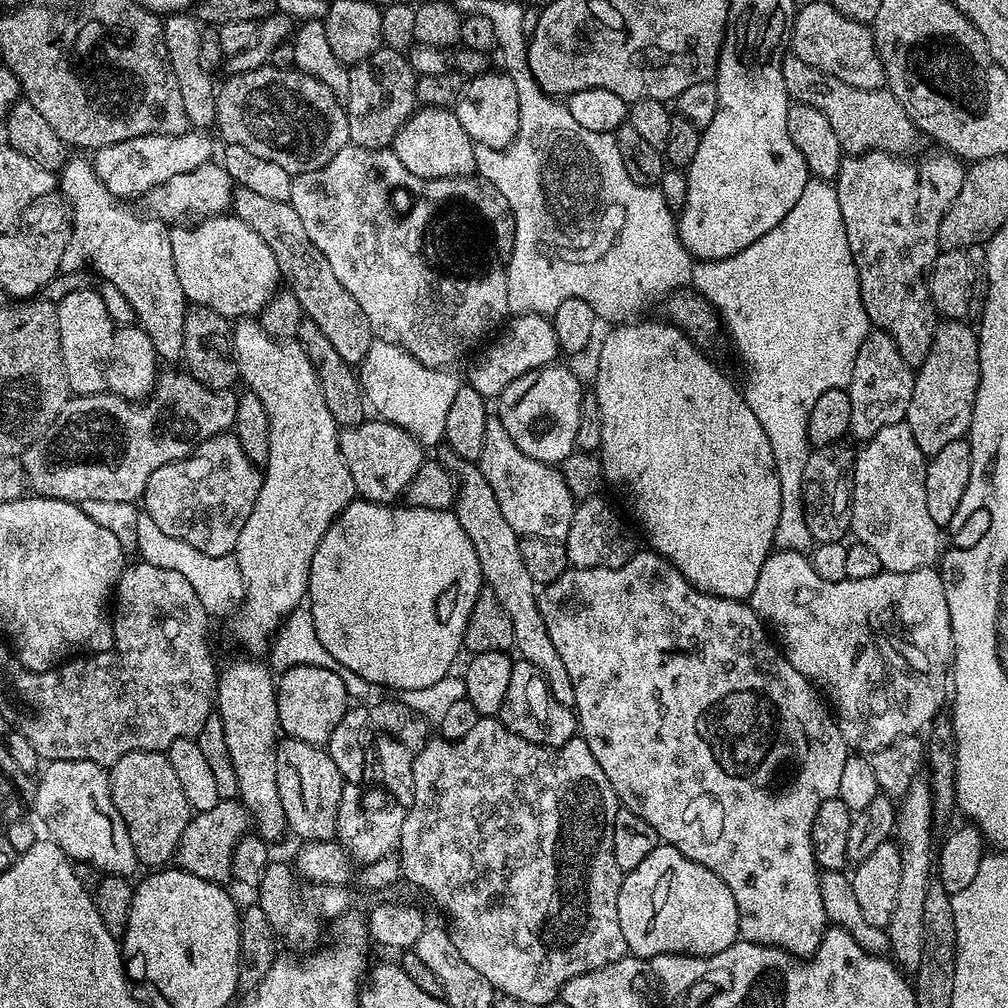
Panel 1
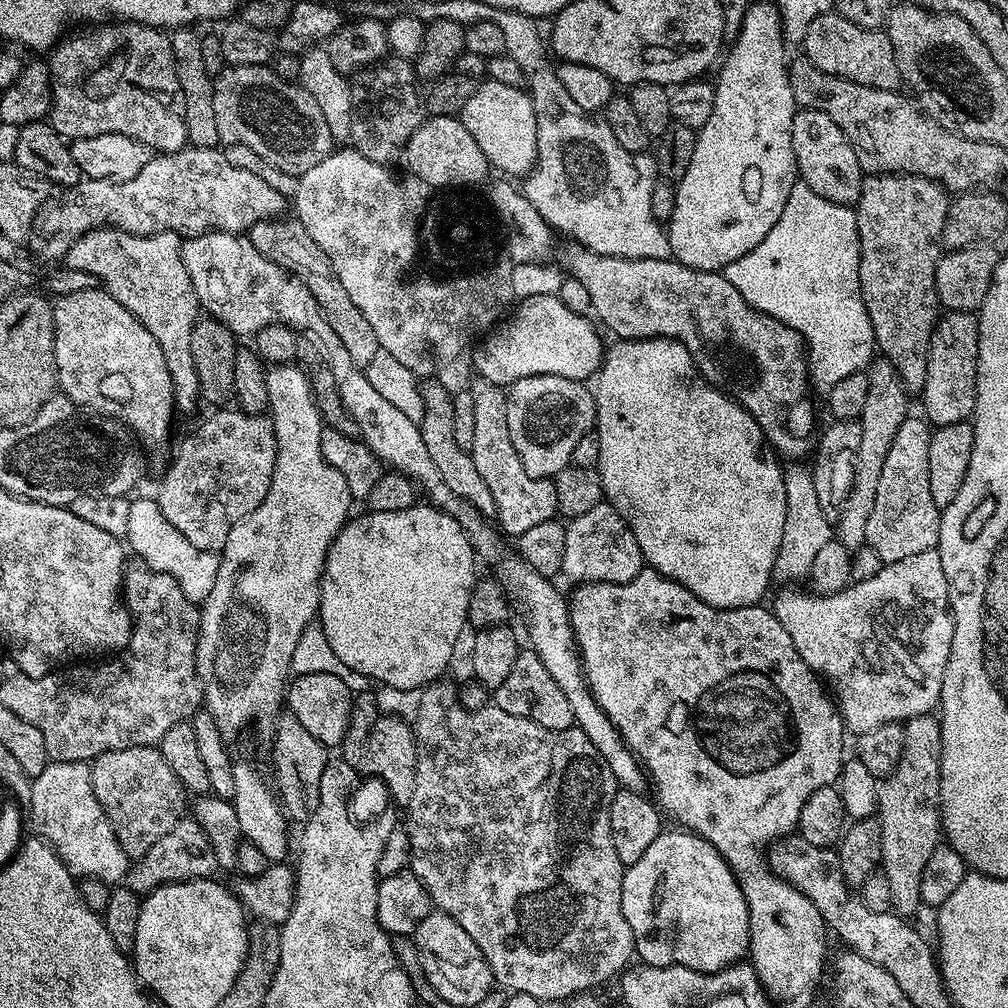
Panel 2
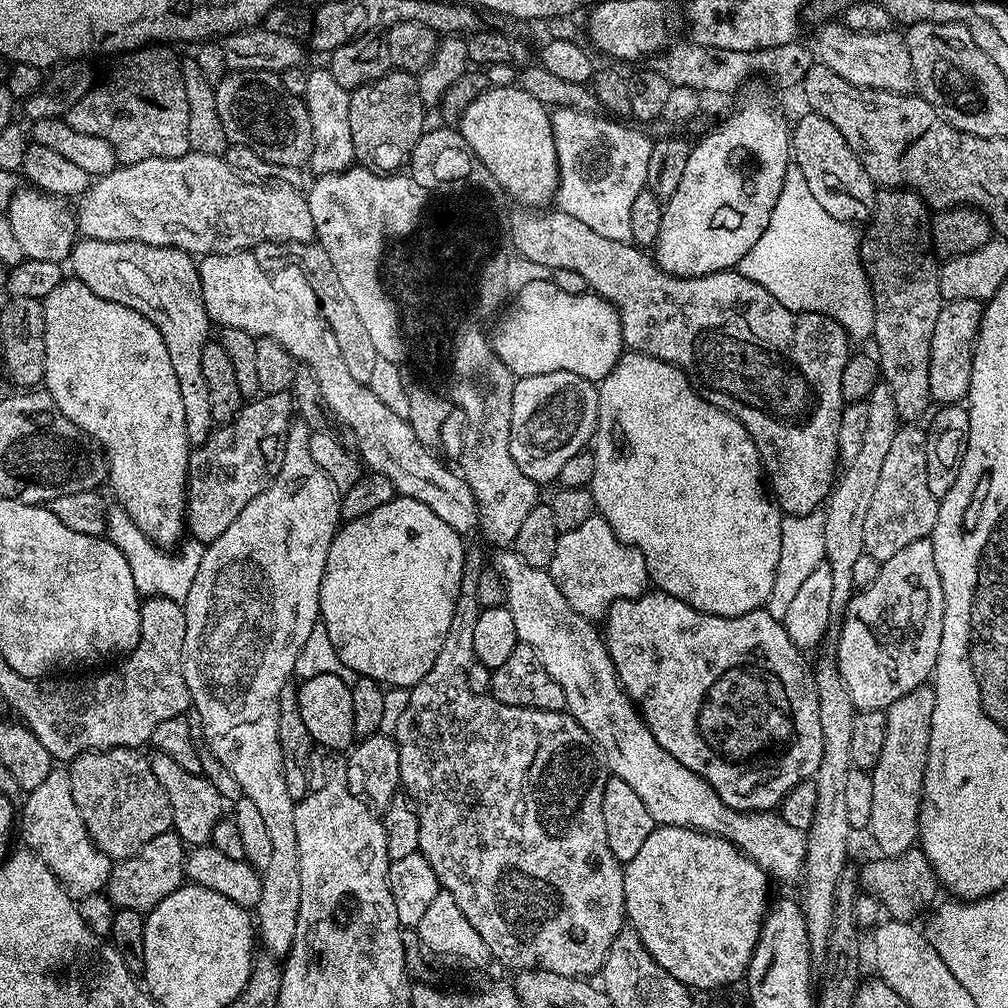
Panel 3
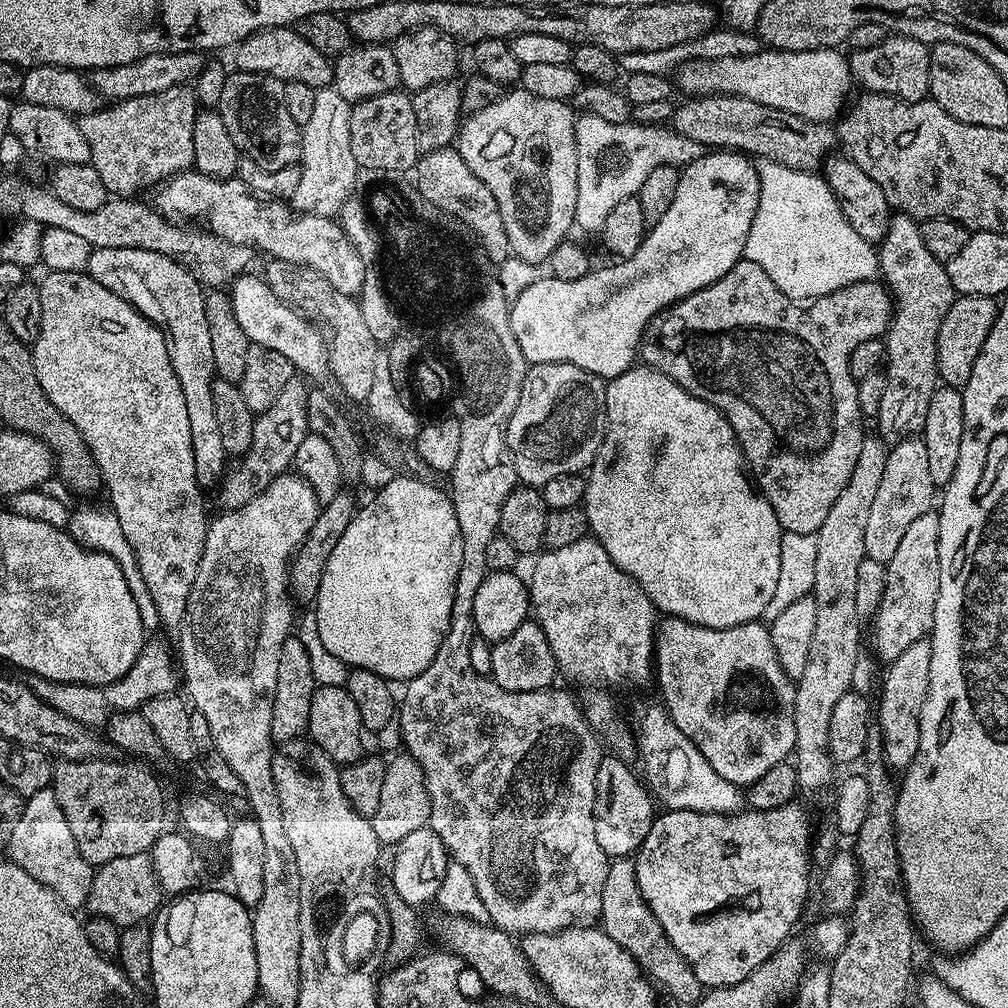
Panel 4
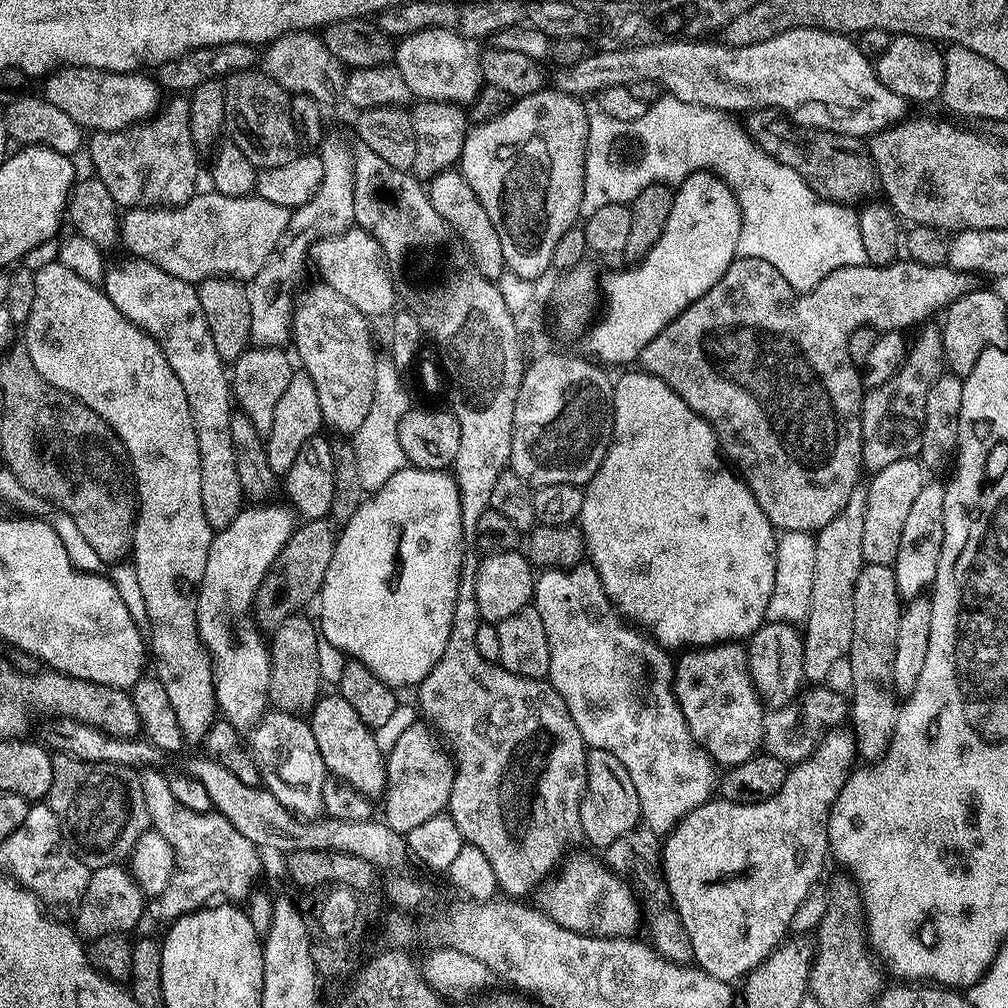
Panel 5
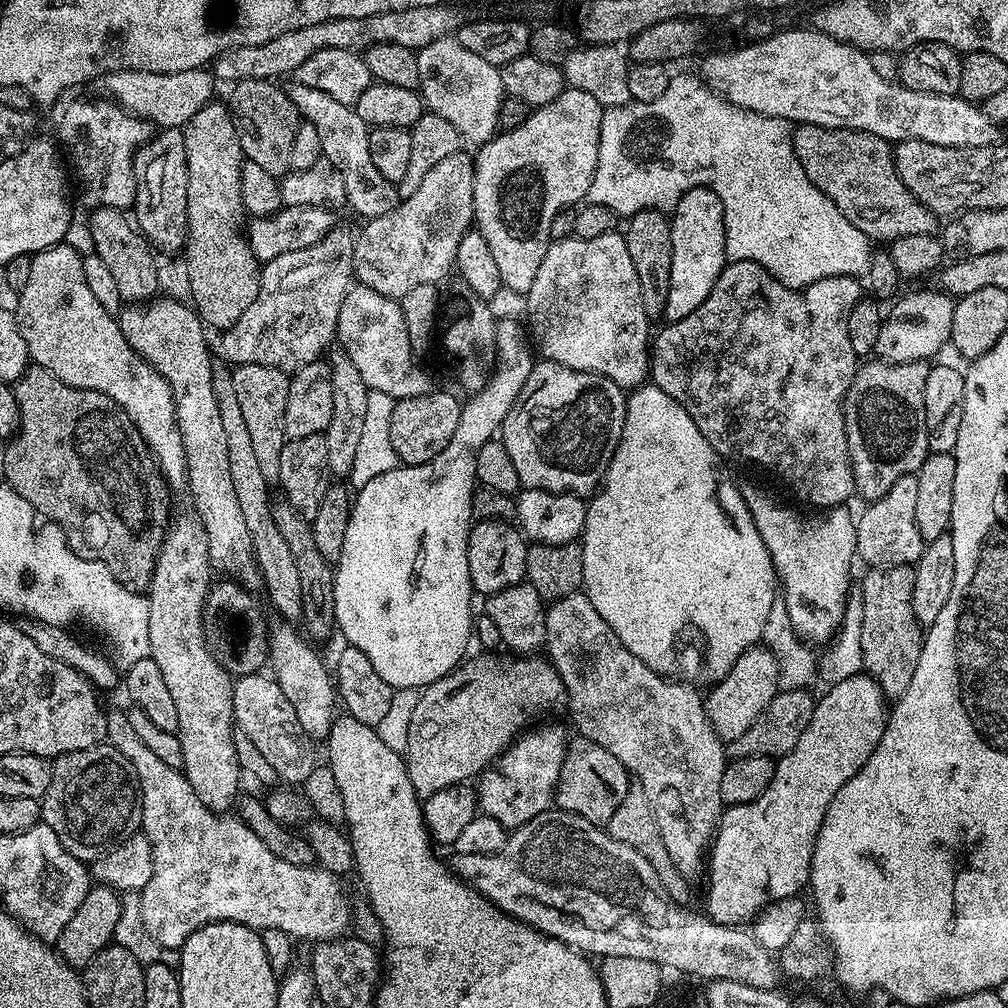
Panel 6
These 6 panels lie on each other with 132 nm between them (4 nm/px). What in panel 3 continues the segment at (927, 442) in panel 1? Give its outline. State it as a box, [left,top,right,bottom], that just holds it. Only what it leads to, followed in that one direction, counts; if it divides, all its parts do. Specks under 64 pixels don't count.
[930,300,984,405]

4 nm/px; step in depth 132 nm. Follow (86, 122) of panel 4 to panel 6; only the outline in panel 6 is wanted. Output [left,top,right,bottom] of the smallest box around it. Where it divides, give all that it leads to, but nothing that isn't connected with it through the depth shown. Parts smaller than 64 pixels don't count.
[132,128,188,252]

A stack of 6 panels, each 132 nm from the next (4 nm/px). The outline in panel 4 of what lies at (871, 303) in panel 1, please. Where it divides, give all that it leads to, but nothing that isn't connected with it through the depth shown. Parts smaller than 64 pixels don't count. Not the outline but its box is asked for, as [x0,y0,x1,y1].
[874,214,958,442]

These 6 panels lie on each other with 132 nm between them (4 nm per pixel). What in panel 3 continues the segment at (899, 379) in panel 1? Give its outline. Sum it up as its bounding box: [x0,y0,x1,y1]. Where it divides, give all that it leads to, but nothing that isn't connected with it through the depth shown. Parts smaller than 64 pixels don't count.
[823,383,902,614]

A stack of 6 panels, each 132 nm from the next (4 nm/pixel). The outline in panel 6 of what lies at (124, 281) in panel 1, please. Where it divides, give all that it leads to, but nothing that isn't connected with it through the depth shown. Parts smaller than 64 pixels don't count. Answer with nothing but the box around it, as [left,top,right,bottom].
[118,298,253,568]

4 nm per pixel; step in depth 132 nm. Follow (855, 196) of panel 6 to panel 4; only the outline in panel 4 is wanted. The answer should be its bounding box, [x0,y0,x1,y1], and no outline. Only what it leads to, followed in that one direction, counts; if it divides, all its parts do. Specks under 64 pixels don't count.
[670,96,838,172]

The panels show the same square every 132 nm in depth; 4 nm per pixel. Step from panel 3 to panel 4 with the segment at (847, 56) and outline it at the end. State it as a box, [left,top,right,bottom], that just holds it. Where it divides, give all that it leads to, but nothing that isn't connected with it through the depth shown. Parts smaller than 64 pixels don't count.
[851,34,930,104]

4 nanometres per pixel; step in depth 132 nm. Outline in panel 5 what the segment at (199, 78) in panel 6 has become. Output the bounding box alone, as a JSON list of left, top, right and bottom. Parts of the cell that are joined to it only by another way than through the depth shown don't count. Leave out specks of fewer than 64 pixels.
[42,67,162,132]

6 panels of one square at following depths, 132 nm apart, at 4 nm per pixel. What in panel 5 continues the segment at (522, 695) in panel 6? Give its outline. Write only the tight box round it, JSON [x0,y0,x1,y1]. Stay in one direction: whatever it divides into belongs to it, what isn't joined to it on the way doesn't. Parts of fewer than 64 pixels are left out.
[382,723,456,834]

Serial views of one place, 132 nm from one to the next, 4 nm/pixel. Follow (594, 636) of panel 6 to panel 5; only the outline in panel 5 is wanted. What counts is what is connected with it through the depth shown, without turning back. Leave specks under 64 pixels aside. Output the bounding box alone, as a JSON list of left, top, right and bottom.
[534,563,718,834]

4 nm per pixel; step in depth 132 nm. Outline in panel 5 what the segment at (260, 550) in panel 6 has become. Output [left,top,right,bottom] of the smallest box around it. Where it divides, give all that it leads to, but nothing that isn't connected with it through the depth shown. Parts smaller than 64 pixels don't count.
[268,614,322,717]

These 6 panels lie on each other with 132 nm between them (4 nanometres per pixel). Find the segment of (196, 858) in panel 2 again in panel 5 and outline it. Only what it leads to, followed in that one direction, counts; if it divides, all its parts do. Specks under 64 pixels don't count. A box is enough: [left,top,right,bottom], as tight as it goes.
[74,863,146,942]

